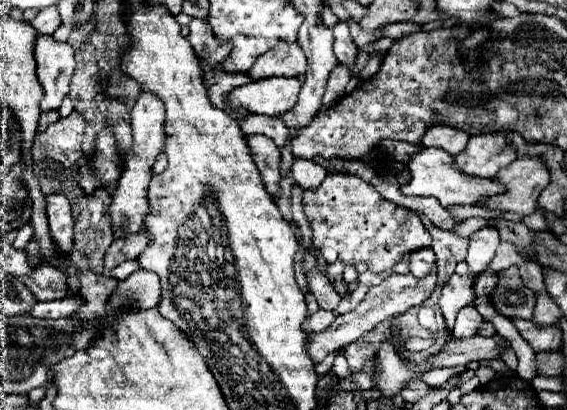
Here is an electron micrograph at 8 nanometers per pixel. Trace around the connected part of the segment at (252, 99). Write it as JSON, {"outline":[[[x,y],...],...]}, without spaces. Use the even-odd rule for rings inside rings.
{"outline":[[[297,78],[255,80],[241,88],[233,88],[227,96],[227,108],[235,112],[281,116],[297,102],[301,82]]]}

